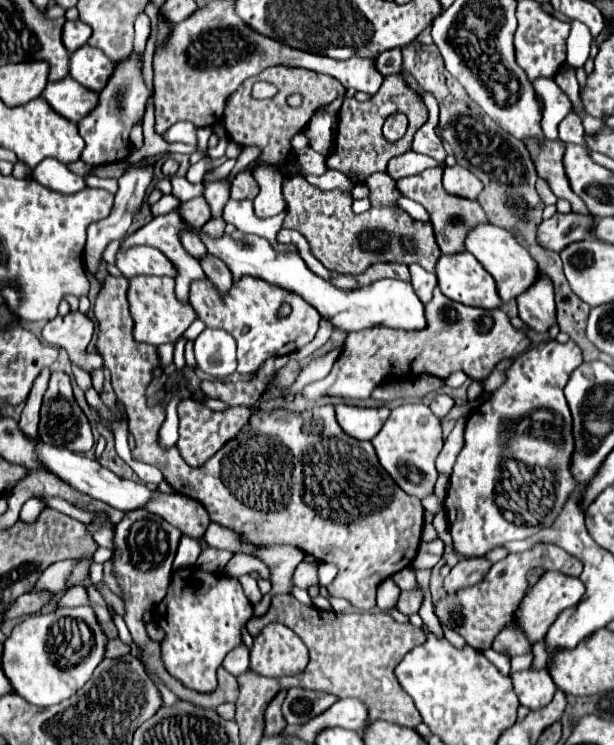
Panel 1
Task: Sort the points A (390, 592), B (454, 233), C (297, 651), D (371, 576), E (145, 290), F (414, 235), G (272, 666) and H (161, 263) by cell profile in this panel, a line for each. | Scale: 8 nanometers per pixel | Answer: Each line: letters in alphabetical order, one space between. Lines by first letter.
A
B
C G
D
E
F
H

